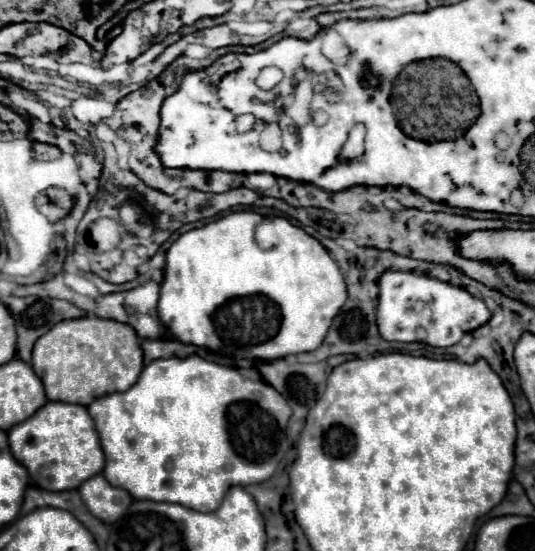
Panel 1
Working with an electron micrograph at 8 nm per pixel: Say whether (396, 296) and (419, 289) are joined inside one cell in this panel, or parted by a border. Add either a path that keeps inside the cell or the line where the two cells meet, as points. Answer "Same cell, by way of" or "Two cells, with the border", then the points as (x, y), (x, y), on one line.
Same cell, by way of (408, 290)

